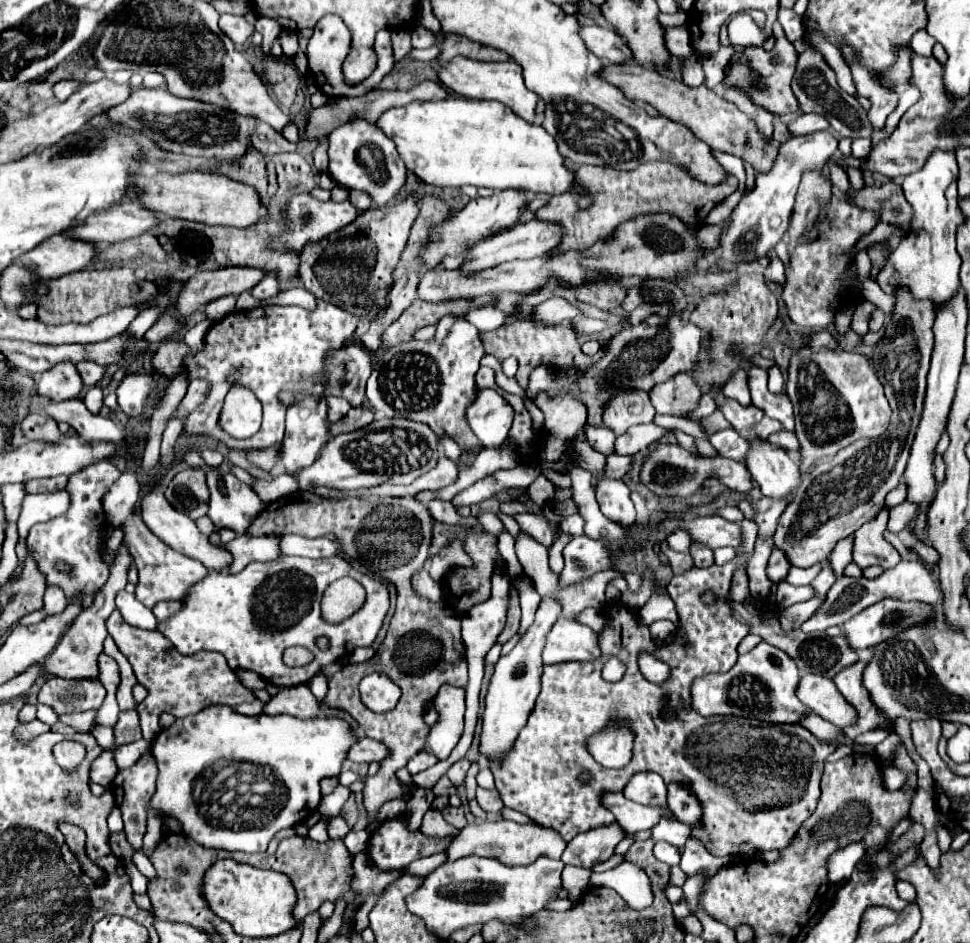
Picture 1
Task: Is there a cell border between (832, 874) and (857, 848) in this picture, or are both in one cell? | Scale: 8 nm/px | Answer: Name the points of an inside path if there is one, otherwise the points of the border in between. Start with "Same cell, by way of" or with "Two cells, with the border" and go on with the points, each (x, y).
Same cell, by way of (842, 862)

